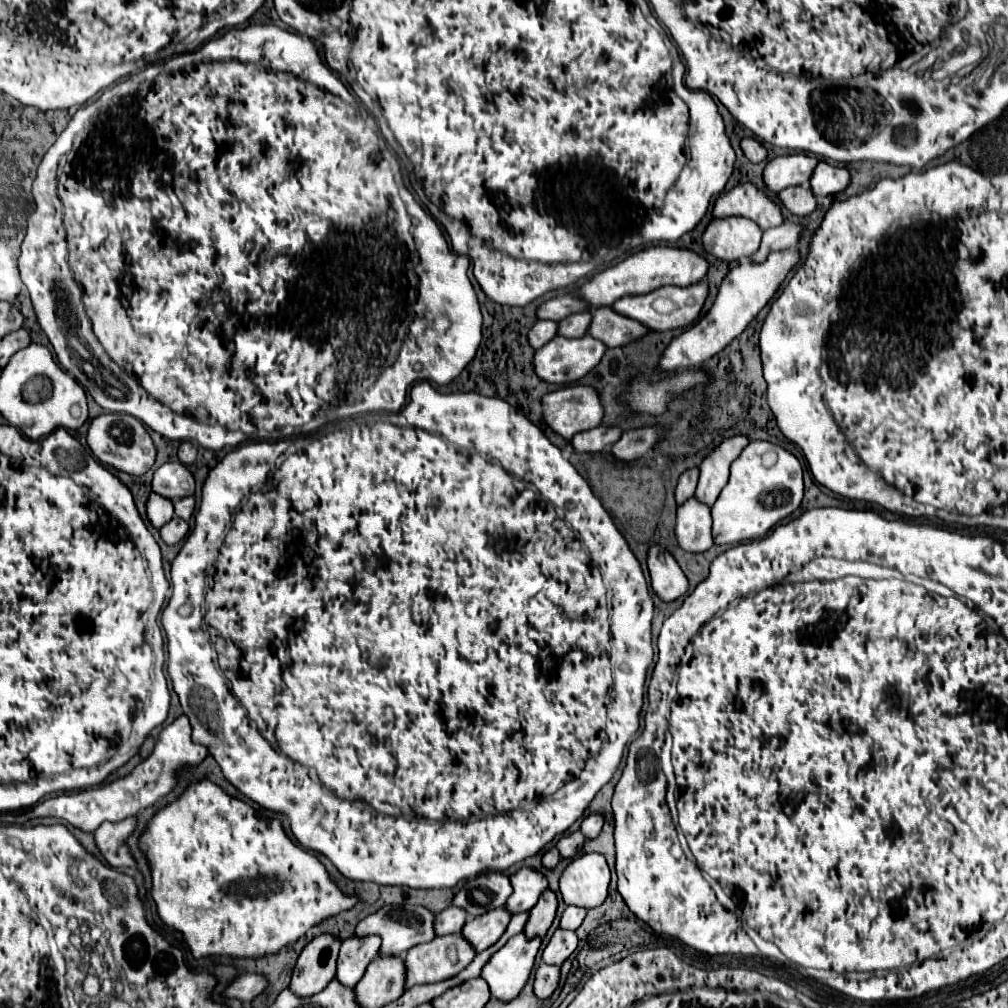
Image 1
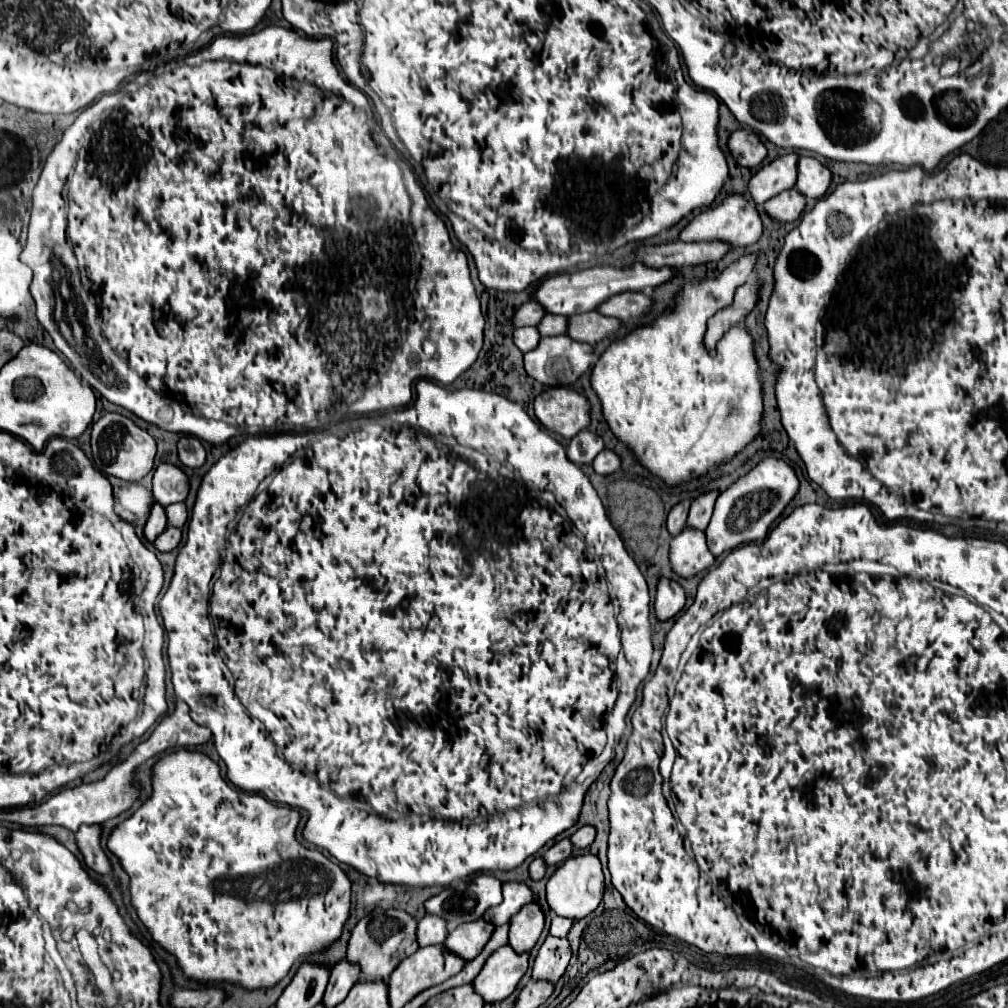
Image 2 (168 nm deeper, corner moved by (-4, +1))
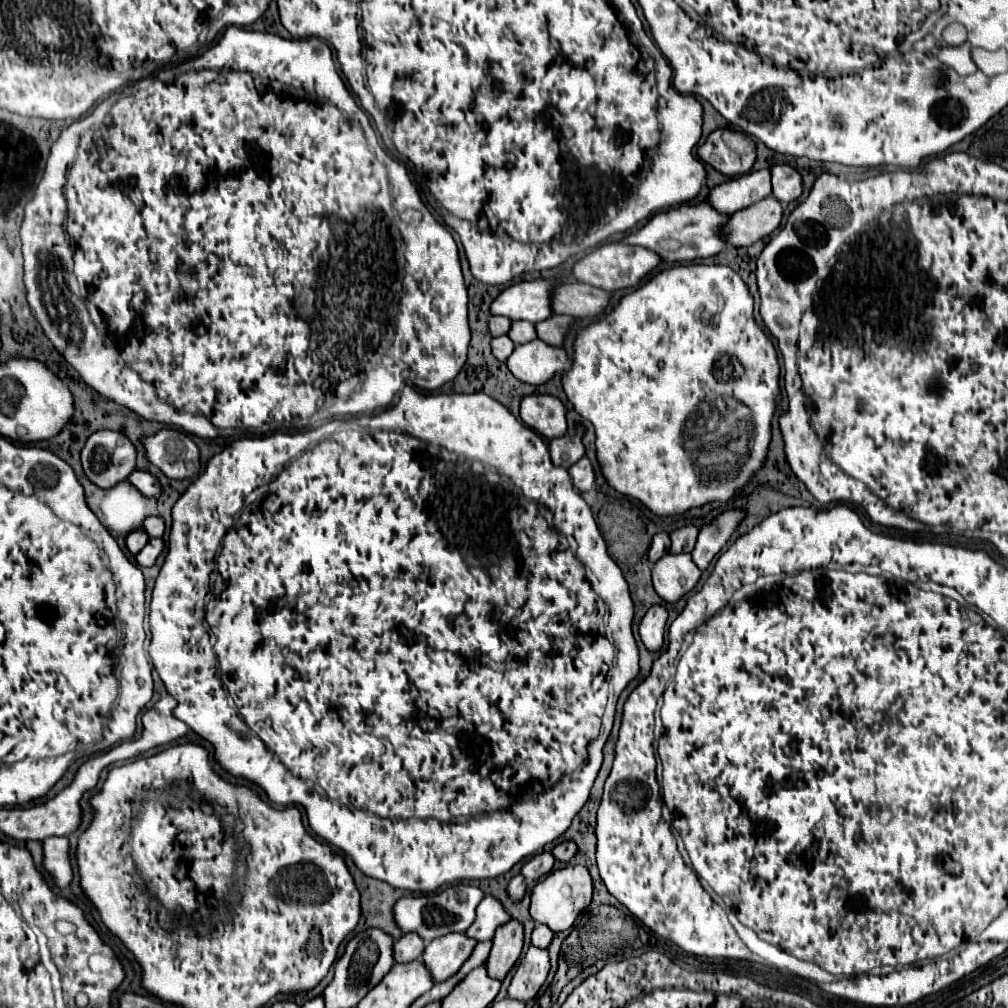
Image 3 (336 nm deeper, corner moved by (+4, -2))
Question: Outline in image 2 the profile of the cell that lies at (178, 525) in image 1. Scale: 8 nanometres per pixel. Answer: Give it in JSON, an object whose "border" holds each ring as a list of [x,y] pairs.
{"border":[[[169,526],[169,528],[165,528],[165,532],[161,532],[157,536],[157,540],[153,542],[153,546],[159,552],[171,552],[171,550],[175,550],[179,546],[179,542],[181,542],[181,530]]]}

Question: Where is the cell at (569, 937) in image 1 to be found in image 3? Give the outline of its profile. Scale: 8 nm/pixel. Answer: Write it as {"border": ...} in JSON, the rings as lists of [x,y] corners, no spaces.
{"border":[[[529,947],[527,955],[521,959],[513,975],[513,981],[509,985],[509,997],[519,1001],[533,999],[539,993],[541,985],[545,983],[549,969],[551,969],[549,951],[539,947]]]}

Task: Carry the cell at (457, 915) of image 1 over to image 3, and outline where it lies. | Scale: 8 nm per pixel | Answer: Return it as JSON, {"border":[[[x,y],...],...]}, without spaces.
{"border":[[[405,933],[401,939],[395,941],[393,945],[393,951],[395,951],[395,961],[397,963],[409,963],[409,961],[415,961],[423,955],[423,947],[425,947],[425,941],[419,939],[419,935],[415,933]]]}

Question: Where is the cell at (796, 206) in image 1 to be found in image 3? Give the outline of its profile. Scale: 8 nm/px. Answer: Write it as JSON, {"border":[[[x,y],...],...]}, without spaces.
{"border":[[[771,195],[755,205],[735,211],[727,225],[727,243],[735,247],[751,245],[767,235],[771,235],[783,219],[783,205]]]}

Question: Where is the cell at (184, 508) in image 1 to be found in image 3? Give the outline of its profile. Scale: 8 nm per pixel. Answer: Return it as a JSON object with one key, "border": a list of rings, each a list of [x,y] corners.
{"border":[[[153,515],[153,517],[147,517],[145,523],[143,523],[145,531],[151,535],[151,537],[163,537],[165,533],[165,519],[159,517],[159,515]]]}

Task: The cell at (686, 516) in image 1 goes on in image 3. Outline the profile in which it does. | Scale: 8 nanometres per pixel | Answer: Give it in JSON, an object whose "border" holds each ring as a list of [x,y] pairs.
{"border":[[[667,553],[653,565],[653,587],[669,603],[675,603],[689,593],[697,585],[699,577],[701,569],[695,567],[691,553]]]}

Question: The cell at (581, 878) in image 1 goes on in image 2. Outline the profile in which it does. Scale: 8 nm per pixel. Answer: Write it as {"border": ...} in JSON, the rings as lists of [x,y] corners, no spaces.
{"border":[[[581,854],[565,860],[555,874],[549,878],[545,886],[545,898],[549,904],[549,910],[557,916],[565,916],[569,920],[581,920],[587,914],[591,914],[603,898],[605,882],[603,882],[603,872],[601,872],[601,862],[593,854]]]}

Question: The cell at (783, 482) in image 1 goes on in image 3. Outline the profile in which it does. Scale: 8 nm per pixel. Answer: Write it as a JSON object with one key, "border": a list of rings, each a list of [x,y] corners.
{"border":[[[733,507],[721,511],[711,523],[703,525],[697,537],[697,545],[693,549],[693,561],[695,565],[705,571],[711,563],[711,559],[729,543],[729,537],[735,533],[735,529],[741,525],[741,521],[747,517],[747,511],[743,507]]]}

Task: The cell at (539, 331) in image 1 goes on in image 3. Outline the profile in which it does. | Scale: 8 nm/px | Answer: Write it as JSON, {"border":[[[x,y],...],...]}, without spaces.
{"border":[[[501,335],[501,337],[495,337],[491,341],[491,347],[493,347],[493,355],[499,359],[499,361],[505,361],[513,349],[515,349],[515,343],[511,343],[511,339],[507,335]]]}

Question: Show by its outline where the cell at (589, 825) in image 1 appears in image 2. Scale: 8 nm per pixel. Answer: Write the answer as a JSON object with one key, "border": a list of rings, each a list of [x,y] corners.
{"border":[[[581,826],[569,840],[571,840],[573,848],[583,850],[583,848],[593,844],[593,840],[595,840],[595,828],[593,826]]]}

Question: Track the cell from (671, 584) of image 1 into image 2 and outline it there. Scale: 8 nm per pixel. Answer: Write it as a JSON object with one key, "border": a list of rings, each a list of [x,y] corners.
{"border":[[[661,578],[659,584],[657,584],[657,596],[655,596],[655,616],[657,616],[657,620],[665,622],[665,620],[673,618],[683,606],[685,606],[683,588],[677,582]]]}

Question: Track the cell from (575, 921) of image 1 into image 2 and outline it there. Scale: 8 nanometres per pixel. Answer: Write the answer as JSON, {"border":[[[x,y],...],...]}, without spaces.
{"border":[[[553,916],[551,920],[551,926],[549,926],[549,934],[551,936],[557,936],[557,938],[565,938],[567,932],[571,930],[573,922],[567,920],[567,918],[559,918],[559,916]]]}

